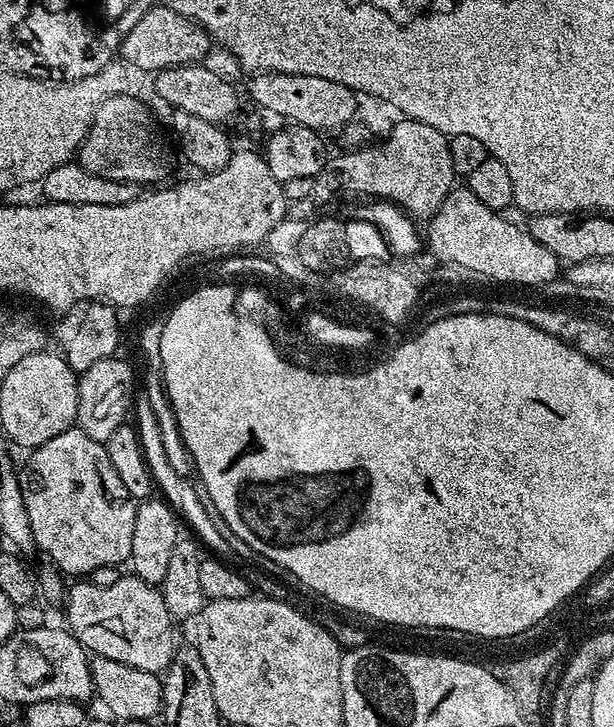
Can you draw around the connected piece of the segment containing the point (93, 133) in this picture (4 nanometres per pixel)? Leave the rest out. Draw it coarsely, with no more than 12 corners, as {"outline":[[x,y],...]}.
{"outline":[[131,93],[102,102],[76,162],[154,186],[174,158]]}

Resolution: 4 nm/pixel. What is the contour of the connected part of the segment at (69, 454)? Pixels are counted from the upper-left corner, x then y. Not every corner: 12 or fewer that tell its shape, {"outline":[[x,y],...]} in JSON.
{"outline":[[78,426],[27,453],[39,551],[84,578],[131,557],[137,501]]}

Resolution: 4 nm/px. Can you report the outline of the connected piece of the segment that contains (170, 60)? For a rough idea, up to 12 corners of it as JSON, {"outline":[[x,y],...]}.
{"outline":[[154,6],[124,35],[137,73],[201,63],[214,41],[202,25]]}

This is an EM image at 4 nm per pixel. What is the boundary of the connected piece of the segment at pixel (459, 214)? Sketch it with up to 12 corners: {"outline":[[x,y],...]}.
{"outline":[[454,186],[427,221],[436,258],[500,284],[558,261],[527,227]]}

